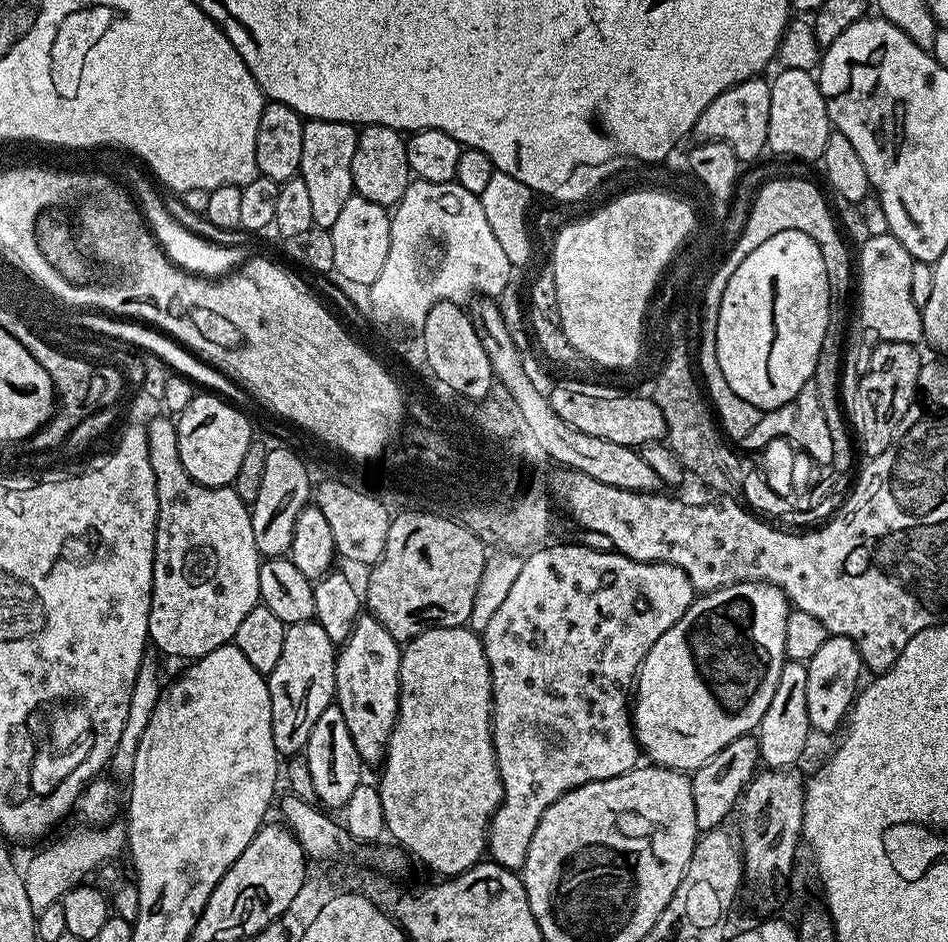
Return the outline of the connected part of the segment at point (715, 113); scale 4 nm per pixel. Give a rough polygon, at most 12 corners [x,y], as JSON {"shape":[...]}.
{"shape":[[753,78],[718,94],[697,141],[721,140],[740,162],[765,155],[771,83]]}

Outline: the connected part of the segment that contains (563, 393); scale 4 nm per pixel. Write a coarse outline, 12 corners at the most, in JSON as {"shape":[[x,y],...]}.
{"shape":[[564,380],[547,397],[562,422],[630,446],[665,439],[651,395],[603,396]]}

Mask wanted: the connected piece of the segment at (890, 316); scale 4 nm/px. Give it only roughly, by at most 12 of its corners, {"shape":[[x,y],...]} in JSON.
{"shape":[[891,234],[858,248],[860,324],[924,340],[912,255]]}

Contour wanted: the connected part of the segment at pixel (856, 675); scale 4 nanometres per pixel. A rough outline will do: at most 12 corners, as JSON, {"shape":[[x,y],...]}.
{"shape":[[829,635],[806,663],[812,732],[845,723],[862,684],[850,638]]}

